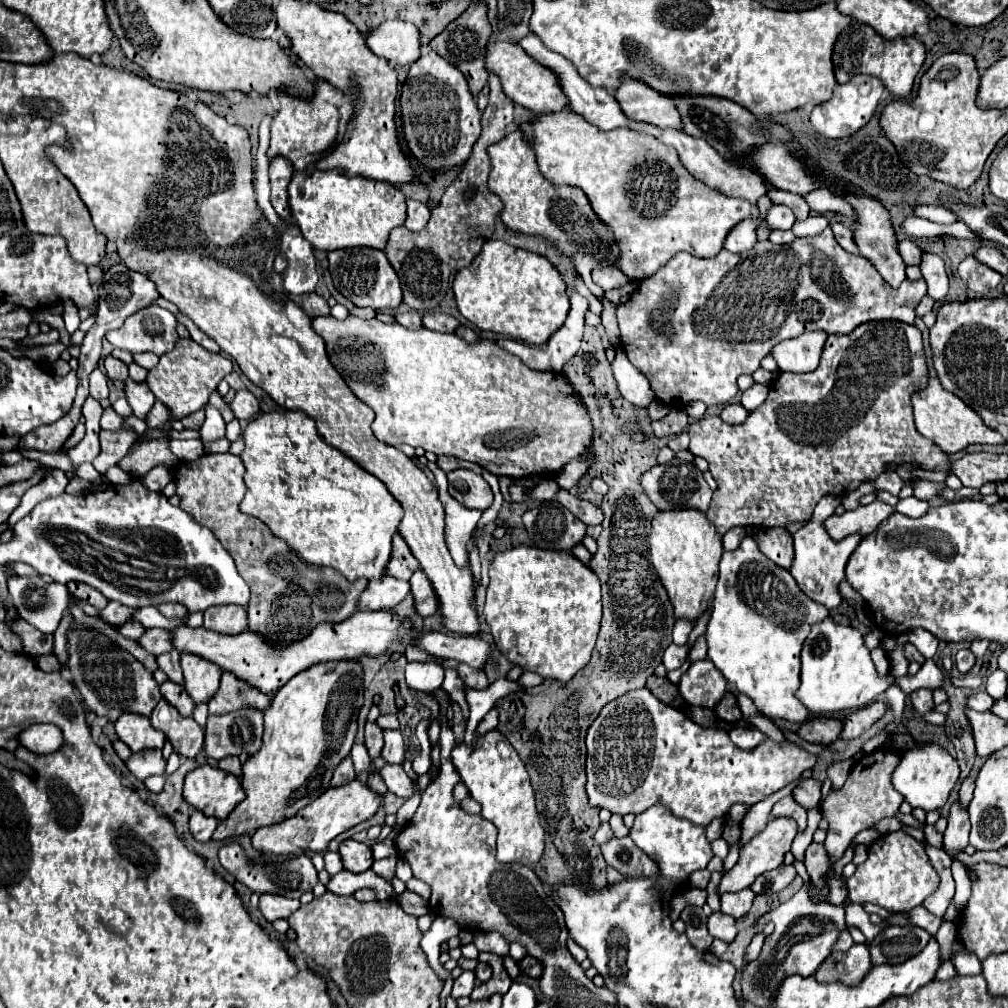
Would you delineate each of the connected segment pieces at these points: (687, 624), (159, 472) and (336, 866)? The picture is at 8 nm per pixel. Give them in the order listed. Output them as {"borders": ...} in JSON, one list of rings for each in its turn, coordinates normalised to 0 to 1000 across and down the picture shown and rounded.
{"borders":[[[[679,614],[672,616],[667,627],[668,638],[675,641],[682,639],[684,628],[688,622],[688,619],[685,616]]],[[[156,461],[156,463],[152,463],[146,471],[140,473],[140,477],[142,477],[142,479],[146,481],[146,485],[150,485],[150,487],[162,487],[162,483],[164,483],[170,475],[172,475],[172,469],[170,469],[170,465],[164,463],[164,461]]],[[[322,844],[320,852],[322,852],[322,862],[326,864],[326,868],[332,868],[332,866],[340,864],[340,858],[338,858],[338,850],[336,850],[334,846],[330,846],[330,844]]]]}

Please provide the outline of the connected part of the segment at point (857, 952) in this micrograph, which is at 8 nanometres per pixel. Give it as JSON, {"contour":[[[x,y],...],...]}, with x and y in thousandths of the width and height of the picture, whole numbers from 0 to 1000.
{"contour":[[[858,936],[846,938],[842,943],[826,943],[809,963],[809,971],[813,975],[836,975],[836,977],[852,977],[858,967],[864,963],[866,955],[862,949],[862,939]]]}

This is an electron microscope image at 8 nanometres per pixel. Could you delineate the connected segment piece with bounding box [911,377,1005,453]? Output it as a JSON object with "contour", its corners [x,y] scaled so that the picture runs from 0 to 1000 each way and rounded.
{"contour":[[[928,374],[922,376],[920,384],[914,384],[904,392],[904,400],[906,400],[910,428],[916,434],[924,436],[928,441],[932,441],[938,449],[953,447],[963,439],[981,439],[981,441],[997,439],[997,436],[989,428],[983,428],[979,422],[975,422],[973,414],[961,402],[957,402],[949,392],[936,386]]]}

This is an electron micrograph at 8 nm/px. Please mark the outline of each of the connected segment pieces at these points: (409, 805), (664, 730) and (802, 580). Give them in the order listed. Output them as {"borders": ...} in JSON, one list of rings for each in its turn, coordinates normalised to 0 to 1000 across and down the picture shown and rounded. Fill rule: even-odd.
{"borders":[[[[410,779],[411,788],[395,804],[393,808],[392,820],[401,820],[409,813],[412,805],[418,796],[418,785],[414,779]]],[[[630,684],[630,686],[626,686],[626,688],[618,689],[618,691],[614,691],[614,693],[610,693],[610,695],[602,697],[602,699],[598,701],[598,705],[594,707],[594,711],[588,715],[588,719],[586,719],[584,725],[582,725],[582,789],[584,789],[584,797],[586,797],[588,801],[604,803],[606,807],[616,809],[616,811],[622,809],[622,807],[634,809],[634,807],[638,807],[640,803],[644,803],[646,799],[656,797],[656,799],[660,799],[666,807],[670,807],[670,811],[684,813],[686,816],[689,816],[689,818],[693,818],[693,820],[703,820],[707,813],[711,813],[711,811],[721,811],[723,803],[725,803],[729,797],[737,797],[737,799],[741,799],[741,801],[747,801],[749,797],[757,795],[757,793],[763,791],[765,787],[769,787],[769,785],[777,783],[779,779],[783,779],[785,775],[793,773],[793,769],[795,769],[799,763],[805,763],[807,759],[809,759],[809,749],[801,747],[799,743],[795,743],[795,741],[791,741],[789,737],[783,737],[783,735],[777,737],[777,739],[773,739],[773,737],[761,733],[761,735],[755,737],[753,741],[749,741],[749,743],[745,743],[745,745],[737,745],[737,743],[733,743],[731,739],[727,739],[727,735],[723,733],[723,727],[721,727],[719,723],[713,723],[713,721],[695,721],[695,719],[691,719],[691,717],[689,717],[688,713],[684,713],[676,703],[670,703],[670,701],[666,701],[666,699],[656,697],[644,684]]],[[[816,493],[811,499],[811,503],[807,507],[807,513],[803,515],[803,519],[797,521],[791,529],[787,529],[787,535],[789,535],[789,557],[787,557],[787,563],[785,563],[785,570],[789,572],[791,580],[795,582],[795,586],[803,594],[818,600],[822,606],[830,604],[834,600],[834,596],[836,596],[836,592],[832,588],[832,580],[838,574],[840,555],[848,547],[848,543],[852,541],[852,537],[854,537],[854,531],[842,531],[836,537],[826,537],[820,531],[820,527],[816,523],[816,517],[822,511],[828,509],[828,503],[832,499],[834,499],[834,495],[830,495],[830,493]]]]}

